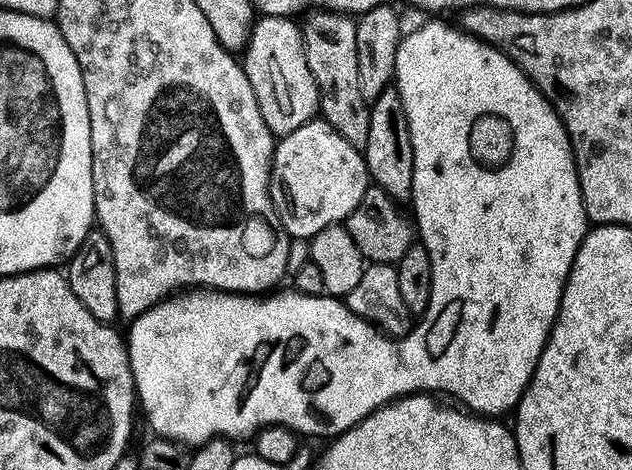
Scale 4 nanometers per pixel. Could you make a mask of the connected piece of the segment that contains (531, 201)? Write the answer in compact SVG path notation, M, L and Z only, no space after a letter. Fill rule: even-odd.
M426 23L423 27L418 27L414 32L403 34L402 44L398 46L396 53L396 61L394 62L394 77L392 80L393 86L397 88L399 99L403 103L404 113L407 117L408 133L411 135L412 141L412 157L414 158L414 172L412 173L412 189L410 190L410 199L414 203L414 211L412 210L412 219L416 224L417 238L424 245L424 249L428 249L428 261L432 261L432 293L430 300L426 306L426 310L422 312L420 318L415 322L412 328L401 337L391 337L383 333L377 326L369 321L369 319L362 319L356 313L349 310L347 304L341 298L324 294L324 295L305 295L293 289L275 290L273 293L267 294L265 297L258 298L250 293L231 293L228 291L215 291L213 289L190 289L185 293L174 293L169 297L163 298L161 301L149 307L144 313L140 313L129 324L130 336L125 336L124 342L126 344L126 355L130 359L130 372L134 378L134 393L137 402L140 404L140 411L146 414L146 419L150 422L150 427L155 436L163 439L173 439L174 442L183 445L201 445L207 443L209 439L215 437L220 439L229 439L231 441L239 441L238 439L246 439L254 437L265 427L287 427L299 436L303 435L330 435L329 437L337 437L344 434L348 429L352 429L360 421L364 421L364 417L368 417L378 407L383 407L385 403L390 403L394 399L401 399L404 395L416 395L419 393L437 393L439 396L451 395L465 410L483 417L502 417L502 414L513 412L518 406L518 402L522 400L522 394L526 392L526 387L530 383L530 377L538 364L540 353L546 344L546 338L550 336L550 330L554 327L554 319L558 315L558 306L562 300L562 290L566 284L566 278L570 272L572 261L578 252L578 246L582 244L582 237L588 230L588 220L586 218L586 210L582 204L582 194L580 193L580 181L578 180L578 166L574 164L574 151L570 147L570 138L566 132L566 126L562 124L562 119L558 112L554 110L554 106L548 102L542 95L541 89L534 83L530 82L528 76L515 65L515 63L507 57L504 52L497 51L490 43L483 43L474 35L468 35L465 31L459 29L457 26L449 27L446 23ZM470 139L490 139L490 203L450 203L450 189L446 189L446 193L442 193L442 167L446 169L446 179L450 179L450 175L454 173L452 169L456 169L456 173L466 173L466 165L478 165L478 163L470 163L470 153L476 155L476 141L474 147L470 147Z

